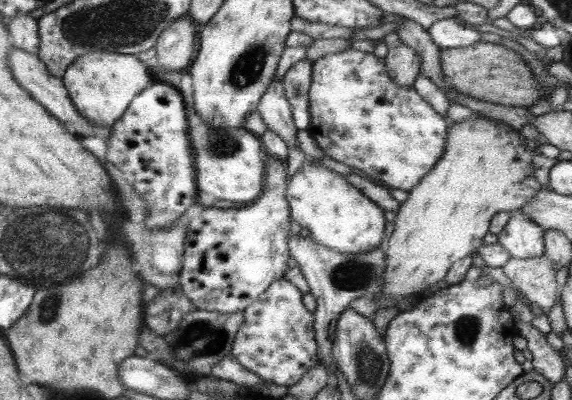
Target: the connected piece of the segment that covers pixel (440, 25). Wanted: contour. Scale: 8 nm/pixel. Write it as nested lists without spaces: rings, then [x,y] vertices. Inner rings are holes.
[[[453,18],[436,20],[426,31],[439,48],[461,48],[479,41],[479,30],[461,25]]]

